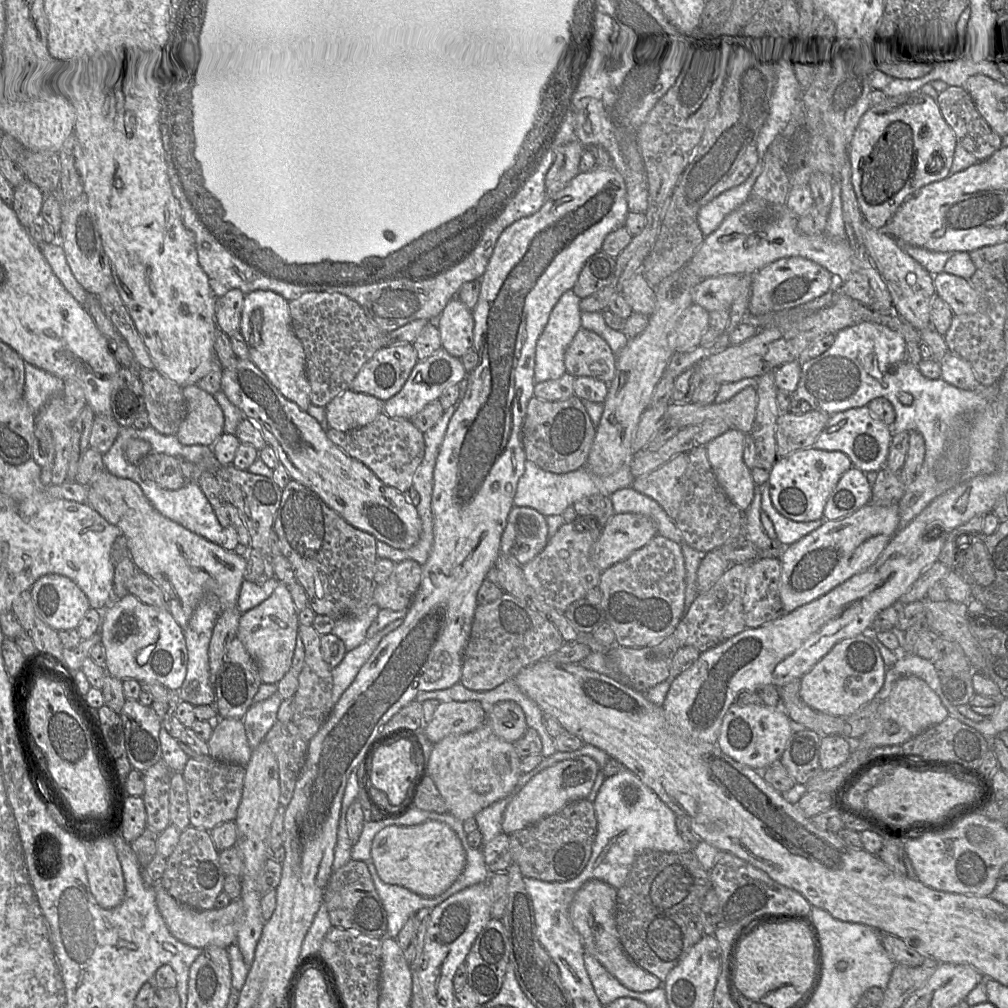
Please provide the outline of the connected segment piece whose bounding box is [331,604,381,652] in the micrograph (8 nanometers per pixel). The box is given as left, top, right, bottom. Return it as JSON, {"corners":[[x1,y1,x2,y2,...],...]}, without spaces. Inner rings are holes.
{"corners":[[371,604,367,611,359,617,341,617,336,620,331,634,340,638,346,651,350,652,367,639,366,633,380,610,378,605]]}

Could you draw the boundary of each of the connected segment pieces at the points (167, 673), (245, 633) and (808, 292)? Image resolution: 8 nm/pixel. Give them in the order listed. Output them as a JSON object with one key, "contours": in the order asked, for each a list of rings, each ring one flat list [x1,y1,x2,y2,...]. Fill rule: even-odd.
{"contours":[[[129,593,112,601,103,612,100,643,105,652,106,671,117,679,158,682,170,691,178,691,185,680,188,651,184,630,167,609,154,608]],[[279,581,269,598,241,614,236,637,256,663,262,683,277,684,290,671,300,626,298,612,287,585]],[[800,256,780,258,753,274,748,313,759,316,798,307,823,295,835,284,829,271,809,259]]]}

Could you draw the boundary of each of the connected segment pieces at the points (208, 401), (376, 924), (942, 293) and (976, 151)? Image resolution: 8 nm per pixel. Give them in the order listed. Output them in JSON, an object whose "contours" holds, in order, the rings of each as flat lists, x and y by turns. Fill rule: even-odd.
{"contours":[[[197,384,184,386,187,415,177,431,183,445,207,445,212,447,224,433,224,414,215,397]],[[350,859,344,866,333,871,323,902,326,904,333,927,355,929,379,939,389,937,387,936,387,913,364,861]],[[940,272,933,276,935,295,948,304,953,315,974,314,987,308,986,300,962,277]],[[948,86,938,94,936,102,957,144,978,161,989,158,1002,146,1002,137,987,124,963,87]]]}

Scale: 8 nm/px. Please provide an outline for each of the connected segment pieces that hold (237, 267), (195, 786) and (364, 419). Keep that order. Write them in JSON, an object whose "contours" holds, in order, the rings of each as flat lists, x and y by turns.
{"contours":[[[179,200,182,211,182,221,186,229,190,231,195,240,195,246,200,267,209,279,209,285,216,297,224,295,231,289,239,289,245,295,256,290,273,291,288,302,295,300,307,293,307,287,298,287,278,282,262,275,234,255,232,255,220,242,218,242,203,226,192,209,188,200]],[[189,758,181,773,186,784,190,826,210,831,220,823,235,820,242,797,245,767,214,758]],[[348,389,325,406,328,428,346,432,363,427,383,413,383,403,374,396]]]}

